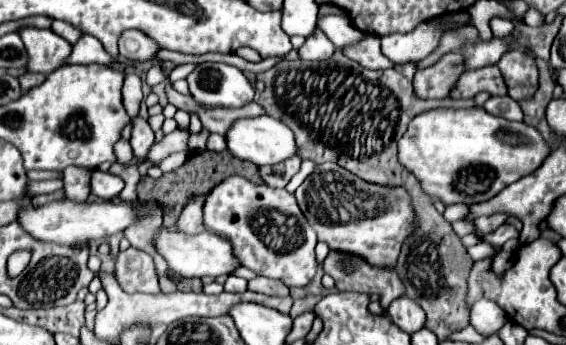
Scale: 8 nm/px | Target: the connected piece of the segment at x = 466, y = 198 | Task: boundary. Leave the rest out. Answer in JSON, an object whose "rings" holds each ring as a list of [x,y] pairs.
{"rings":[[[438,108],[428,110],[416,116],[406,134],[398,140],[398,158],[400,162],[416,174],[422,184],[422,190],[432,198],[440,198],[444,204],[474,204],[494,198],[504,186],[532,174],[550,154],[550,144],[542,138],[542,134],[528,126],[526,122],[512,122],[506,118],[498,118],[488,114],[484,108]]]}

